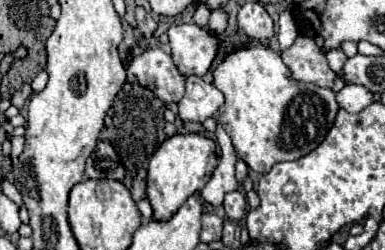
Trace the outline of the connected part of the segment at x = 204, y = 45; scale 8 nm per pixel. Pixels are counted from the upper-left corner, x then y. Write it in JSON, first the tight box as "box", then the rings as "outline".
{"box":[167,24,218,76],"outline":[[[176,24],[167,31],[172,58],[184,76],[204,76],[212,66],[218,36],[196,24]]]}

